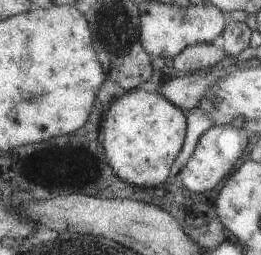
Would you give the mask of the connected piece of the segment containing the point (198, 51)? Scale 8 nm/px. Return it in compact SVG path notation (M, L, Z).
M199 42L185 46L174 57L172 66L180 72L201 72L204 68L216 67L226 56L228 54L222 47L218 48L211 42Z

